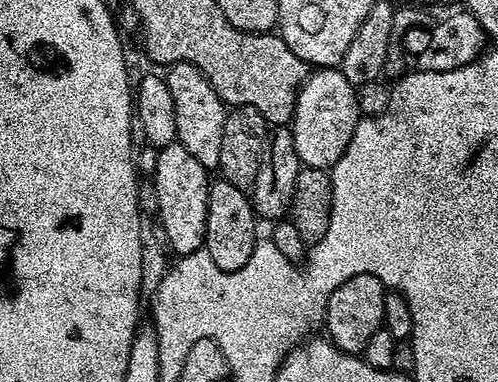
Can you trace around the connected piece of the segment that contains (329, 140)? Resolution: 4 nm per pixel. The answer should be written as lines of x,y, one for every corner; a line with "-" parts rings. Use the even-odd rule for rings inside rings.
319,68
308,73
307,81
299,89
295,114
289,123
293,144
303,166
330,171
337,160
341,160
361,117
359,98
355,94
358,94
356,87
345,80
338,68

